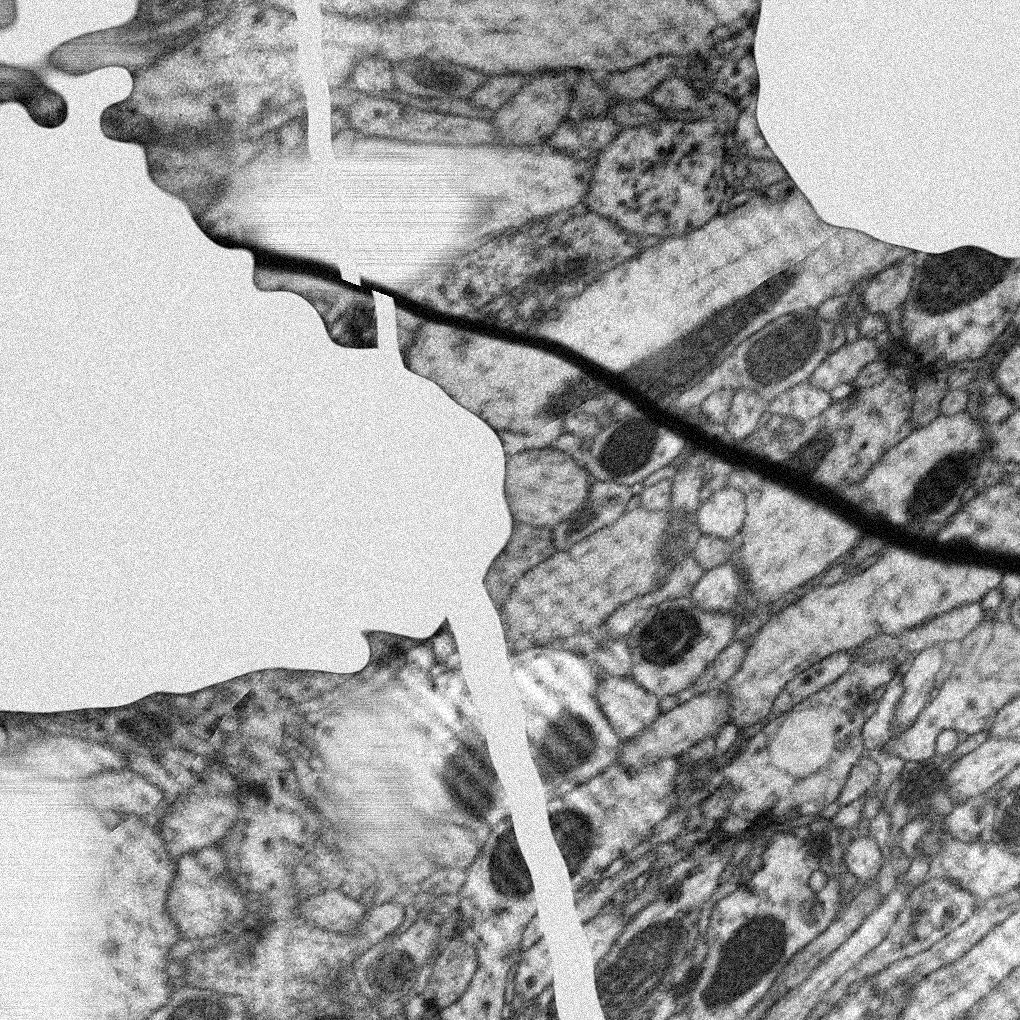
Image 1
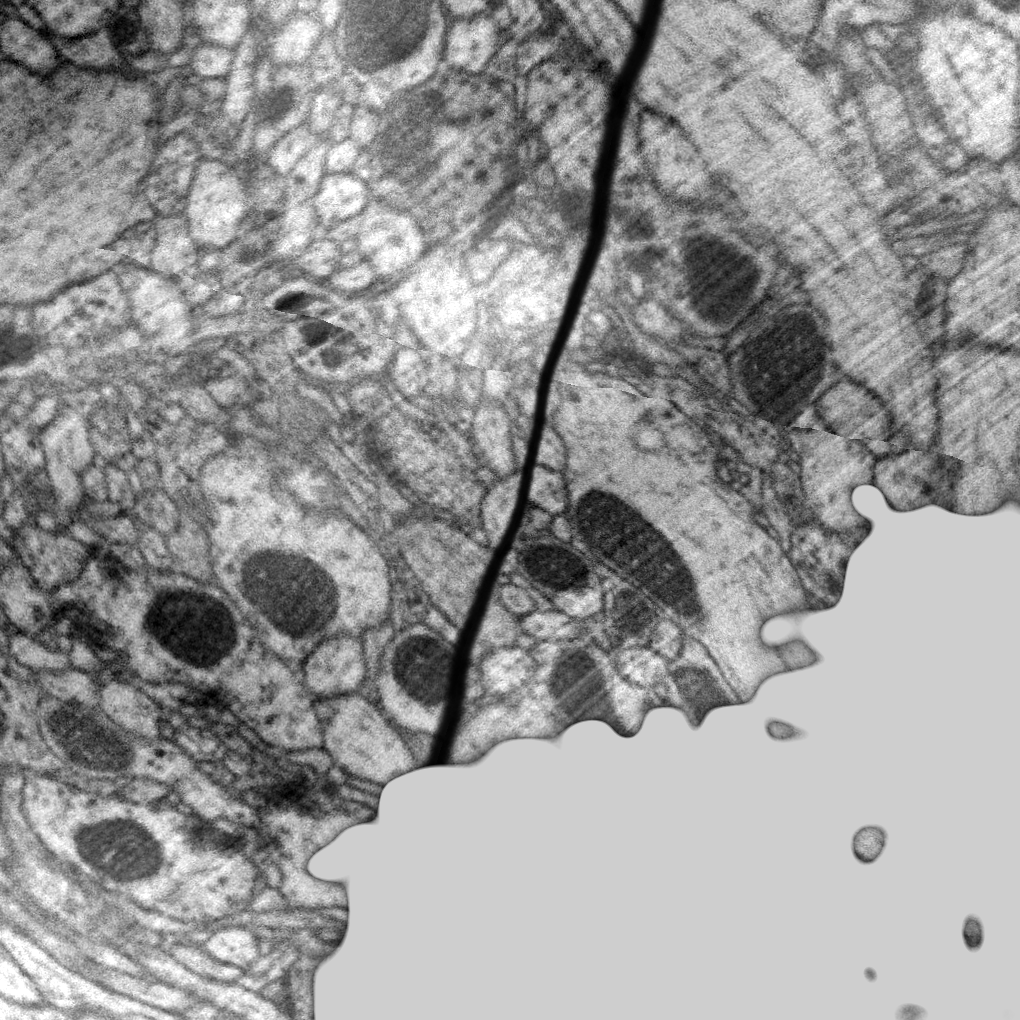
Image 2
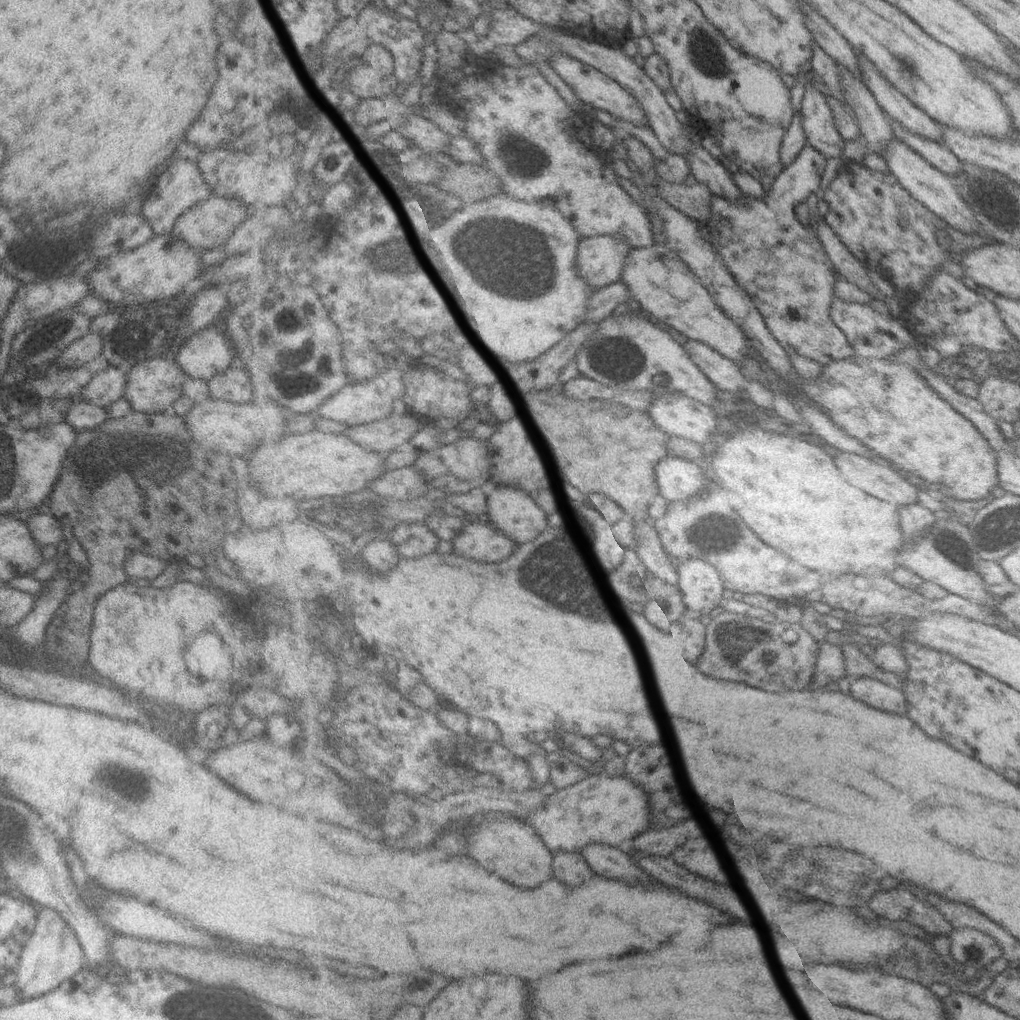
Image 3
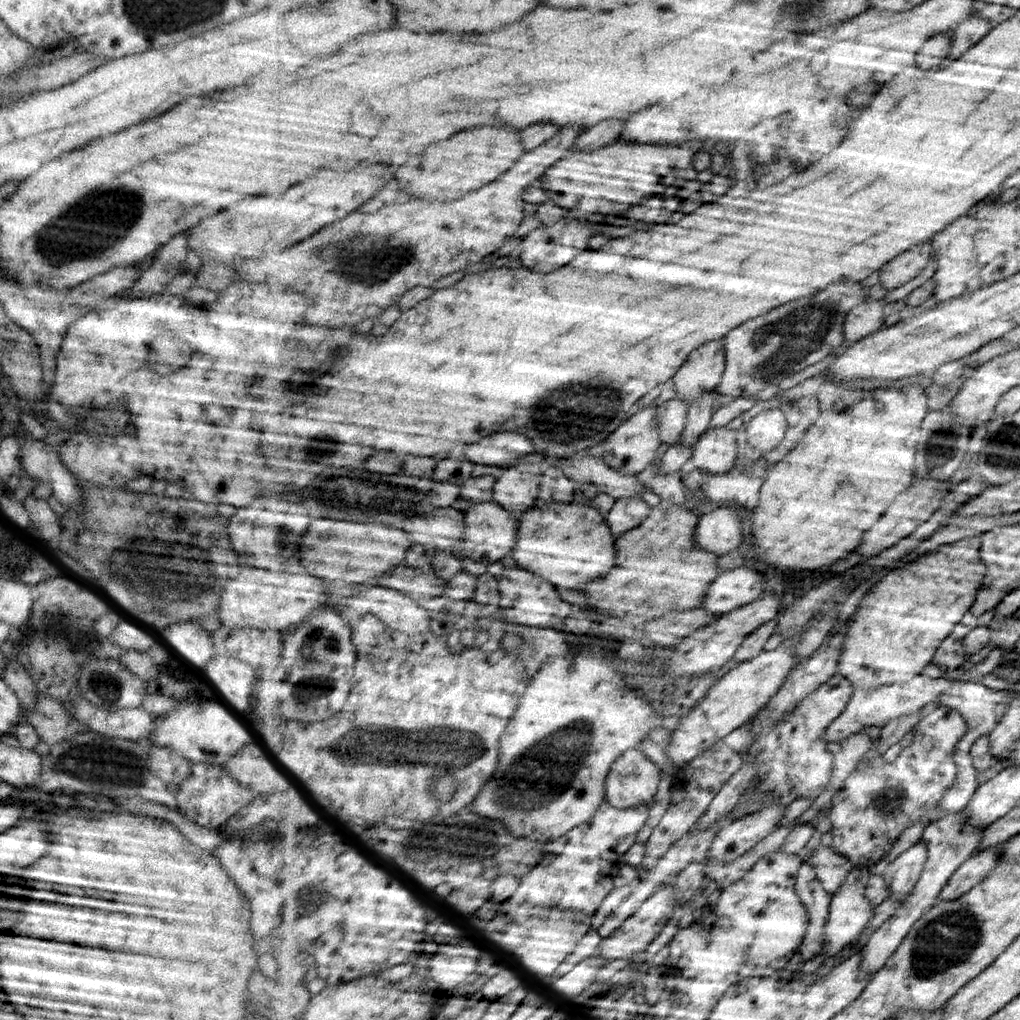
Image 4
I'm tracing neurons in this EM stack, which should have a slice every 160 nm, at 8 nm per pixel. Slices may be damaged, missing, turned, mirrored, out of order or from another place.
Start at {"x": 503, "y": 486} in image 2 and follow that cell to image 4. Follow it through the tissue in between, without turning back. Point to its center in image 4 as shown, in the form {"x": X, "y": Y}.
{"x": 571, "y": 544}

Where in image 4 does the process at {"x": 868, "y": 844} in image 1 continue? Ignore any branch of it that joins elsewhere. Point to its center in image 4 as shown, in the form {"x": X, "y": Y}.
{"x": 851, "y": 914}

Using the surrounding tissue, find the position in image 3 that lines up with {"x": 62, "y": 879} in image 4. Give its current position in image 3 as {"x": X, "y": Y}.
{"x": 45, "y": 119}

